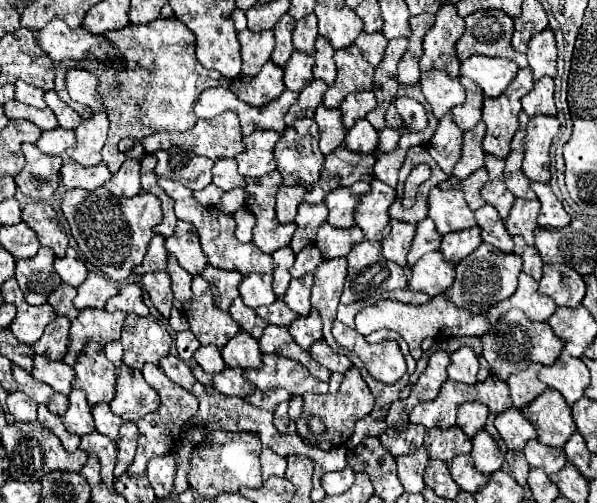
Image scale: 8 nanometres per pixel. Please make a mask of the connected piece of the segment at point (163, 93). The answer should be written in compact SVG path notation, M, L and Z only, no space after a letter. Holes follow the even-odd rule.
M154 19L146 25L130 23L128 27L124 27L120 31L104 33L104 37L108 37L108 41L112 41L112 45L116 45L116 49L122 57L122 65L120 67L114 63L104 65L100 61L92 61L92 57L88 57L88 61L70 61L70 63L58 61L54 65L54 69L56 69L54 91L66 105L76 109L80 113L80 117L92 117L94 113L90 107L76 103L68 97L64 73L72 65L76 65L76 67L80 65L82 69L96 75L98 97L100 97L100 103L110 119L110 131L108 131L106 145L102 149L102 161L106 163L110 173L116 173L118 167L122 165L122 161L126 161L130 157L142 159L142 155L144 155L144 149L140 145L142 137L146 137L150 133L160 133L160 131L188 131L190 127L194 127L194 123L196 123L194 103L196 103L198 95L208 87L230 85L230 81L226 79L226 83L224 83L224 77L220 77L220 73L200 67L200 63L194 55L194 43L196 43L194 35L178 19ZM126 137L134 137L134 145L128 151L120 151L118 141L122 141Z

